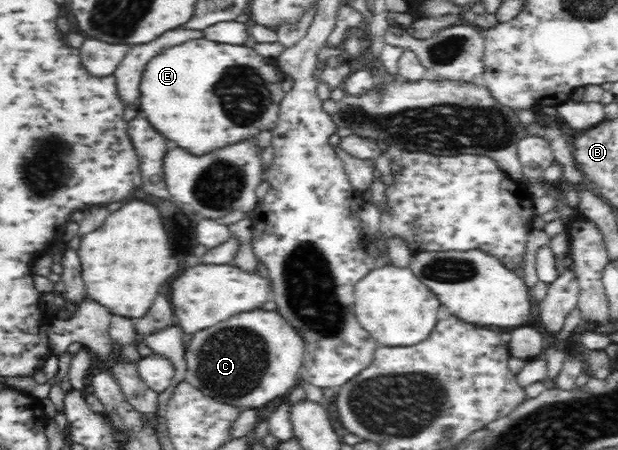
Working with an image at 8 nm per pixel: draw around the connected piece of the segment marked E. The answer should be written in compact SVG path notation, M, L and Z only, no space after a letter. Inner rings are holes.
M192 39L166 49L149 62L140 83L140 110L176 146L193 155L203 155L247 137L256 138L263 129L272 129L284 95L281 83L286 77L275 60L260 56L253 48Z

